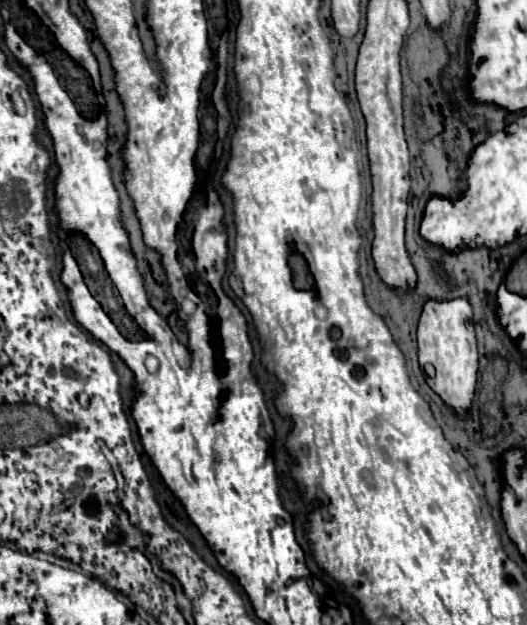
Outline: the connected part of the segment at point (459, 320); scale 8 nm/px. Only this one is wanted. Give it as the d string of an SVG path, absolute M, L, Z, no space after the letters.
M467 298L427 300L417 328L417 342L421 368L425 370L425 366L433 366L433 376L427 376L427 384L457 412L469 408L477 382L477 342L471 302Z

